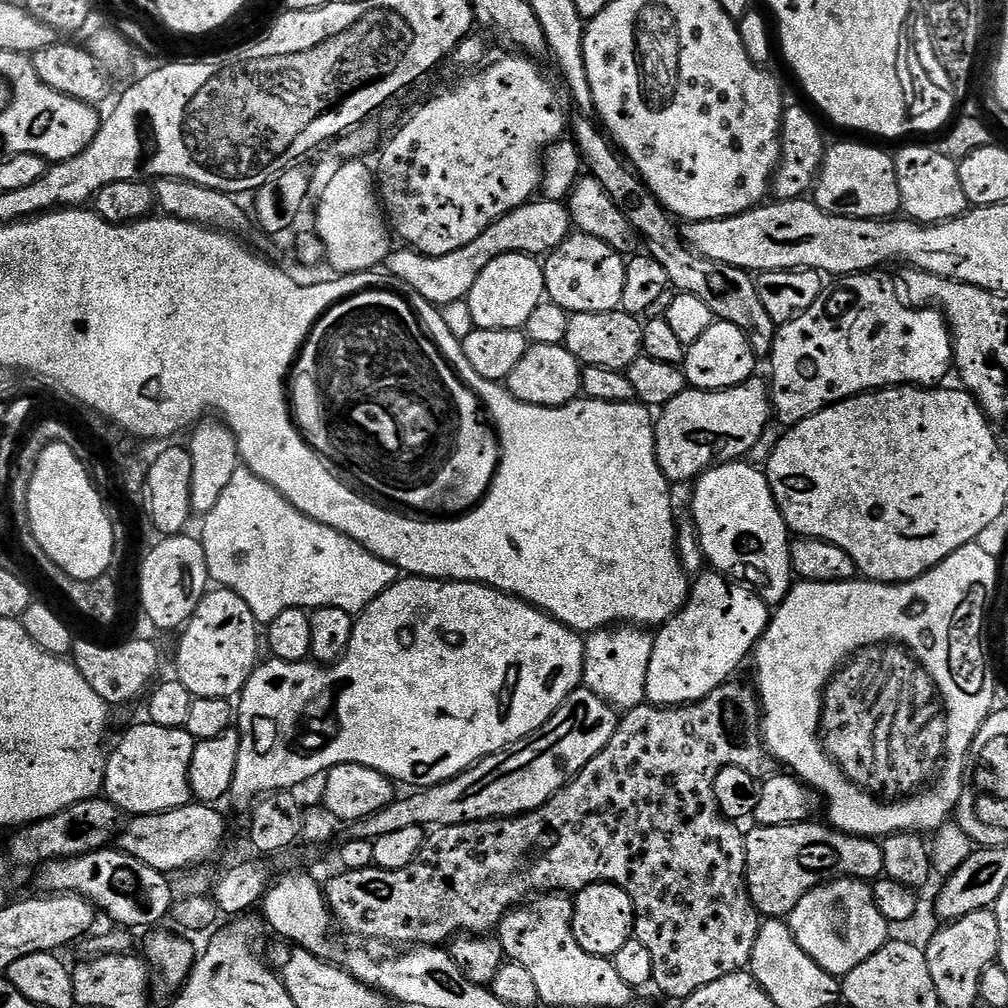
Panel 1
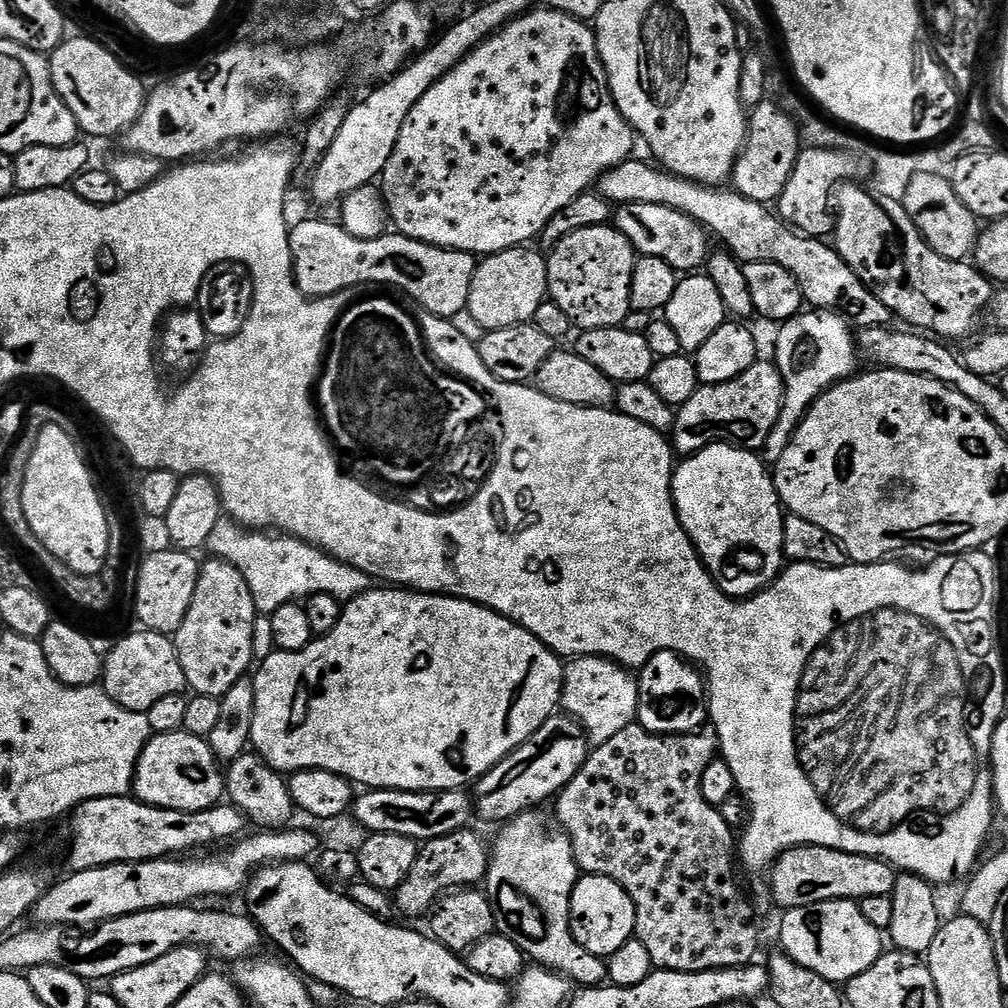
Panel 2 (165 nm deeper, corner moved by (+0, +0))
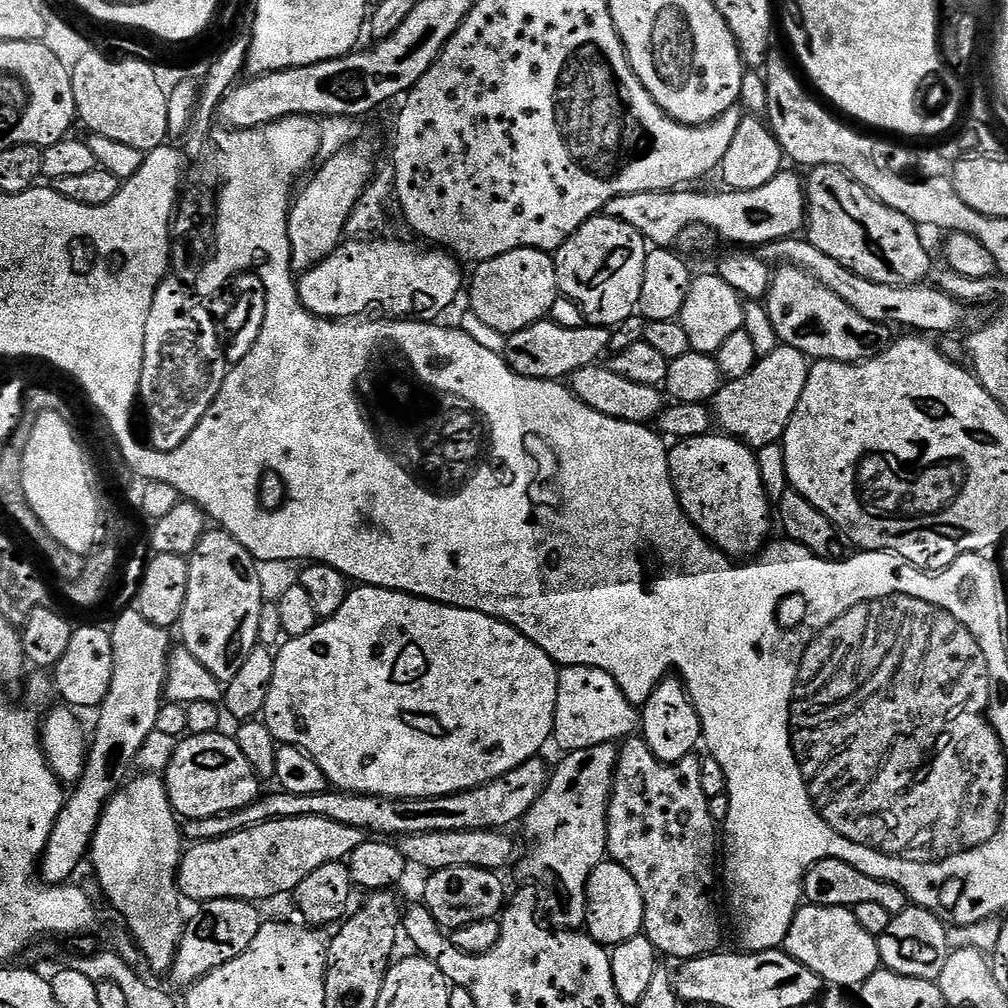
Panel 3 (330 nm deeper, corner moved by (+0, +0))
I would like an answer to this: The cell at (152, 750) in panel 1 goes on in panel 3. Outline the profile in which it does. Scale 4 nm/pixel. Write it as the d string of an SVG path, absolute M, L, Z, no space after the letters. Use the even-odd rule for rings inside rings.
M223 731L198 734L197 736L188 734L177 743L174 756L170 758L168 767L162 773L168 797L177 817L183 818L185 821L205 820L227 812L237 812L260 799L262 781L257 776L254 766L250 766L250 762L246 762L246 754L242 754L235 738L231 735L224 735Z

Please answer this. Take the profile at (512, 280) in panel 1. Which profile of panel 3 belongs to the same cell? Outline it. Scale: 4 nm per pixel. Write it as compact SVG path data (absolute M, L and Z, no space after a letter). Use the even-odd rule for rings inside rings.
M537 248L510 250L498 258L475 265L473 272L476 273L470 276L470 288L472 284L471 311L478 318L482 318L482 322L486 322L486 326L505 334L511 334L538 323L551 313L558 289L556 287L556 261L549 253L539 252Z

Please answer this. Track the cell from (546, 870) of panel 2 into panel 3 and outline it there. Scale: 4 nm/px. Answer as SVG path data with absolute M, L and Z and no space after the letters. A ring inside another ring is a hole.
M616 744L586 746L586 750L567 753L565 760L551 769L546 790L522 821L522 829L533 844L532 853L524 860L524 872L560 892L565 904L561 925L568 930L585 923L588 879L608 856L608 798L619 757Z

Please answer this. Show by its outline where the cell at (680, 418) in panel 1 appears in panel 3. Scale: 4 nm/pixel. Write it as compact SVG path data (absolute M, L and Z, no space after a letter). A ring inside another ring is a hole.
M779 346L772 353L759 357L750 374L721 383L720 393L710 404L719 431L725 436L740 441L741 444L747 444L753 450L759 450L771 444L780 444L783 441L786 426L798 406L798 398L802 398L802 390L806 390L809 367L809 357L803 356L793 348Z

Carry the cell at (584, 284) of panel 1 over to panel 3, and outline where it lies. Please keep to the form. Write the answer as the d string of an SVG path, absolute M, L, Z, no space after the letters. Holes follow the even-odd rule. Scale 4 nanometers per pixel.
M597 214L575 232L566 243L556 249L556 287L559 295L573 300L582 310L588 324L597 324L599 328L613 329L626 322L626 318L637 315L642 294L642 274L646 270L646 258L650 248L644 236L634 226L618 222L607 214Z

